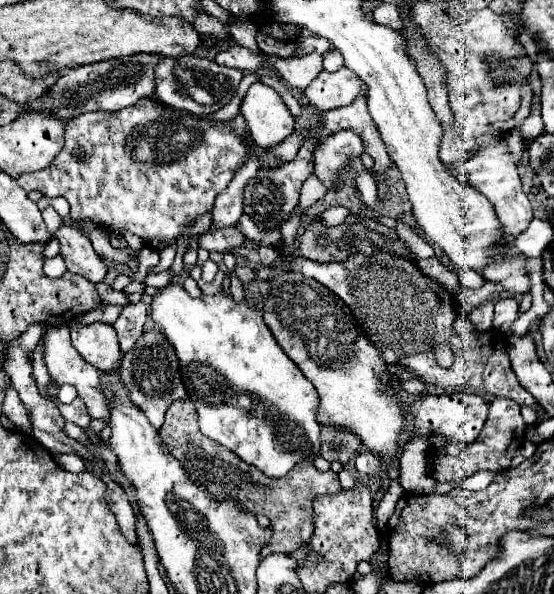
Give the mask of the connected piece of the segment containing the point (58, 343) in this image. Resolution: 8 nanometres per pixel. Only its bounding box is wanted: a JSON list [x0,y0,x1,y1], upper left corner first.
[43,326,111,428]

